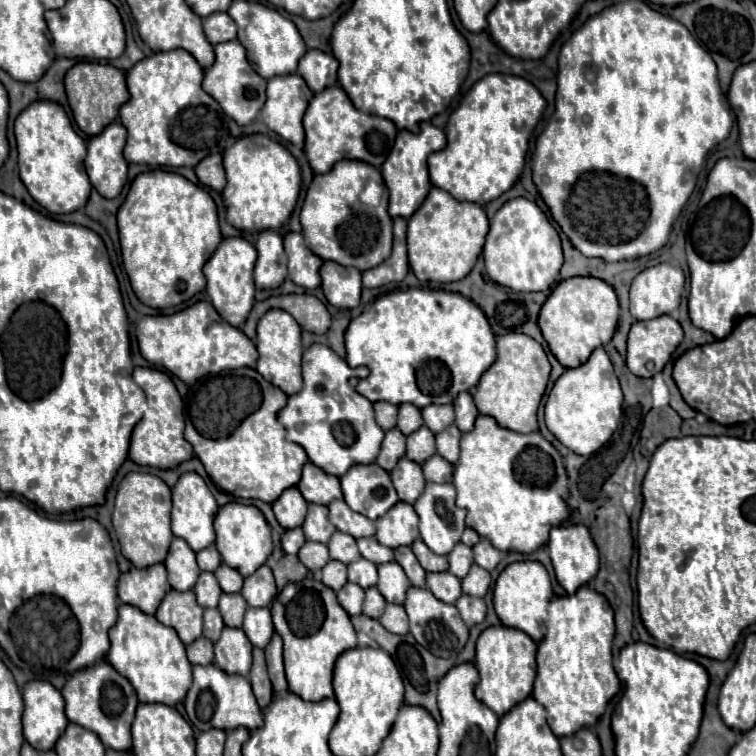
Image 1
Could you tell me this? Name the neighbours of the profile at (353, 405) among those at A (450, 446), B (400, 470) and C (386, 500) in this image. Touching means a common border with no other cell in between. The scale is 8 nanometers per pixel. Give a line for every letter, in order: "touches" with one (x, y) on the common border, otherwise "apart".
A: apart
B: apart
C: touches (356, 464)

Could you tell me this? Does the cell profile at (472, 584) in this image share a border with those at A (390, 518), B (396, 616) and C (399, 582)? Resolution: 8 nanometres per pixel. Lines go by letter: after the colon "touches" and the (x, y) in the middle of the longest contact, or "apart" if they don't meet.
A: apart
B: apart
C: apart

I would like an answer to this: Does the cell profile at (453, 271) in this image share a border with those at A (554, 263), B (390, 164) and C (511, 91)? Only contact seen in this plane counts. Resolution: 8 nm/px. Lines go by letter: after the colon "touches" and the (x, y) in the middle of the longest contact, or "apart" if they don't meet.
A: touches (485, 236)
B: touches (420, 203)
C: touches (456, 198)

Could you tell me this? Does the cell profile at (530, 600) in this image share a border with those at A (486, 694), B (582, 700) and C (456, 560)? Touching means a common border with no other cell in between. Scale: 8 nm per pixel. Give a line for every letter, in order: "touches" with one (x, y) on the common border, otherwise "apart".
A: touches (519, 630)
B: touches (547, 617)
C: apart

